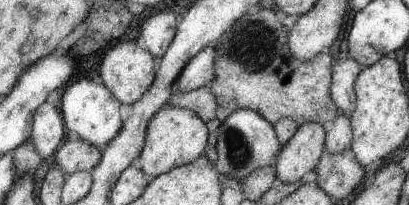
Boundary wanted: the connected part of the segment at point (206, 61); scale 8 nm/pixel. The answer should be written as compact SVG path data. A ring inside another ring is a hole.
M205 47L199 54L196 54L179 75L173 91L193 90L208 86L215 79L216 53L218 53L216 47Z

